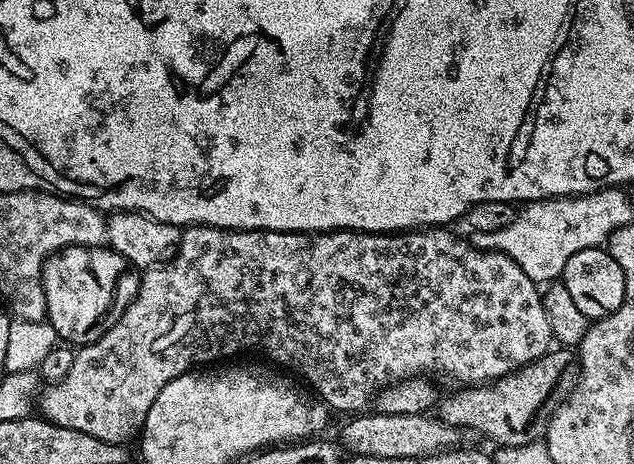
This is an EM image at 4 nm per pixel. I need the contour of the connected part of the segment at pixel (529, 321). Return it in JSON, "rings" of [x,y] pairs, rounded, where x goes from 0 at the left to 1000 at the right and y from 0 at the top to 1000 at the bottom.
{"rings":[[[297,487],[289,496],[282,539],[274,556],[237,575],[221,597],[216,638],[203,655],[203,664],[197,664],[191,690],[185,690],[185,698],[178,698],[178,707],[172,707],[172,716],[166,716],[166,724],[159,724],[147,741],[118,754],[109,810],[103,810],[103,819],[95,823],[79,825],[68,860],[60,860],[58,875],[68,881],[63,884],[66,899],[96,922],[140,931],[140,940],[153,940],[153,948],[200,957],[207,942],[208,950],[224,929],[229,897],[235,897],[235,879],[241,879],[241,862],[248,862],[254,836],[260,836],[267,819],[279,819],[279,810],[328,784],[375,774],[371,772],[375,763],[416,763],[423,782],[461,808],[473,806],[479,815],[476,821],[524,886],[577,886],[604,834],[656,810],[700,806],[702,813],[724,823],[718,828],[726,834],[779,823],[782,815],[808,806],[811,797],[844,780],[871,752],[866,681],[860,681],[852,619],[828,591],[819,569],[787,541],[754,539],[737,513],[722,513],[715,498],[711,491],[662,491],[621,504],[584,504],[574,496],[511,496],[502,504],[470,504],[442,496],[350,496],[341,487]]]}

